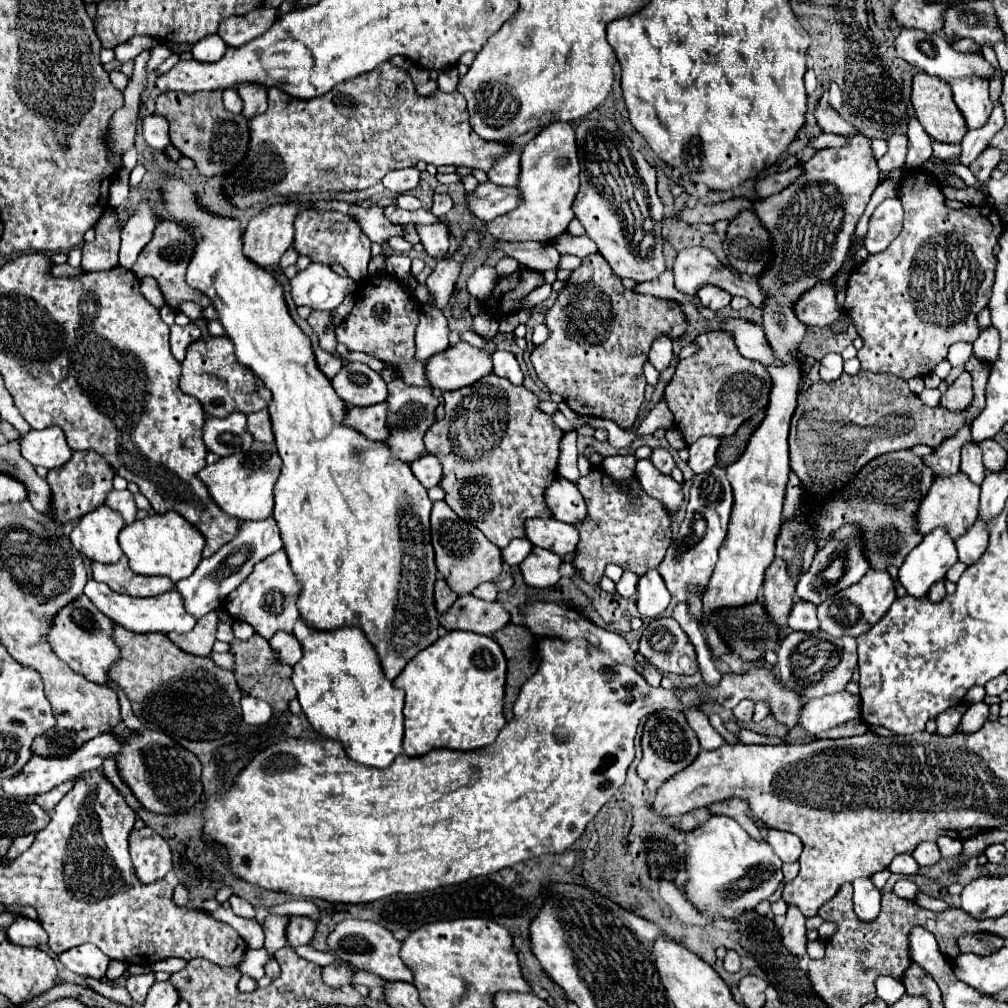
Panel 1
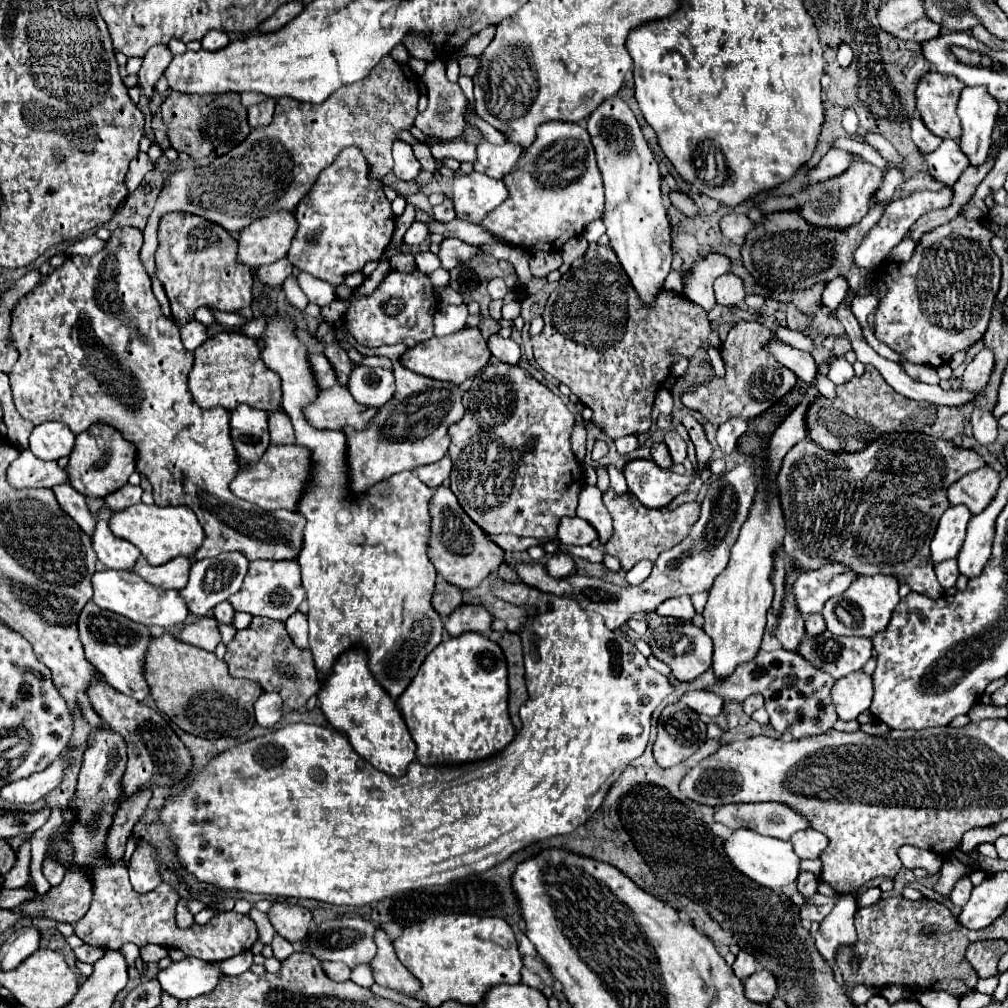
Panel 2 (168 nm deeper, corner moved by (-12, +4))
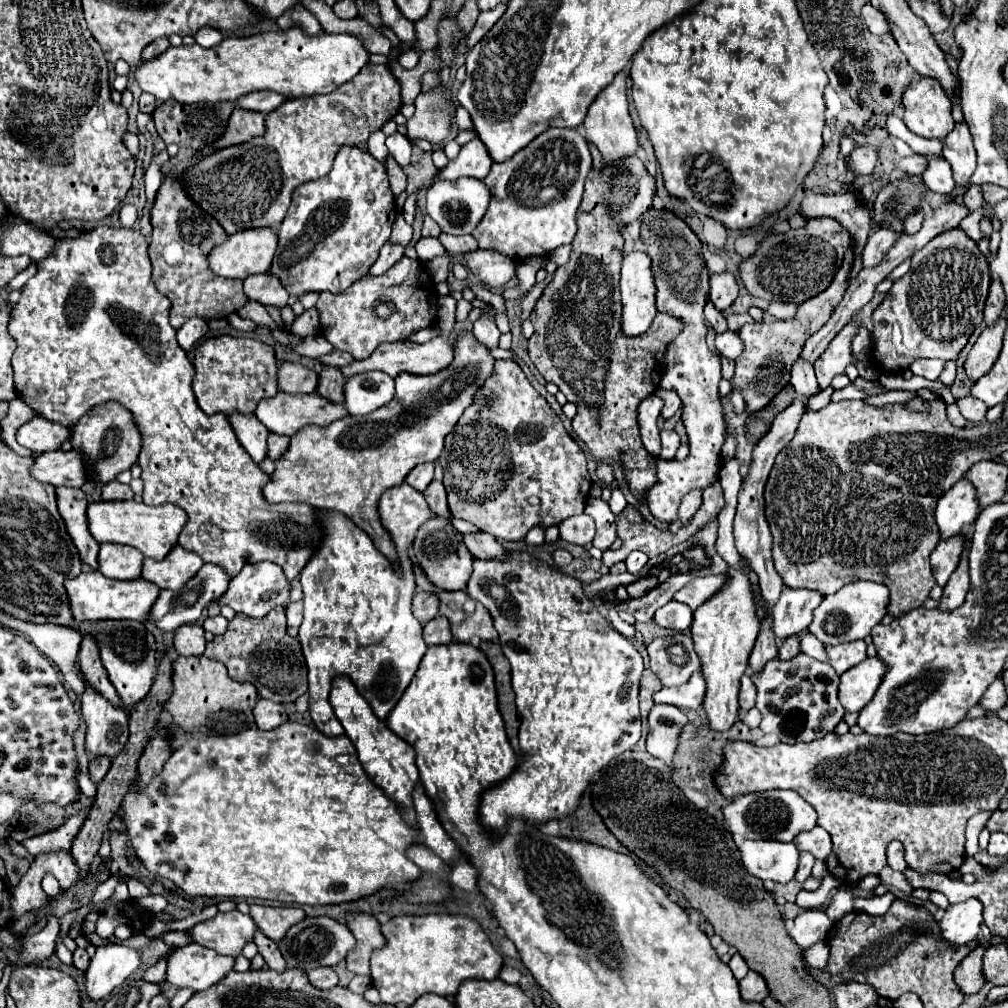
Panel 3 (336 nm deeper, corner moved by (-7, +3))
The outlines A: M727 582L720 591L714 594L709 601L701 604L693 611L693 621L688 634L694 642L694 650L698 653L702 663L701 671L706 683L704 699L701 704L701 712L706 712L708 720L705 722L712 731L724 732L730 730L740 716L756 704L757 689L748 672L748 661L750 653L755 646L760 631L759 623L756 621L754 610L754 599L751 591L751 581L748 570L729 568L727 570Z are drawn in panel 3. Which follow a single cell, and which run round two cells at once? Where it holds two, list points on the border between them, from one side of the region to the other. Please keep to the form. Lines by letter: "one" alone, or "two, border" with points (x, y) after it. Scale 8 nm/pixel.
A: two, border (747, 672), (739, 678), (738, 682), (737, 700), (740, 715)

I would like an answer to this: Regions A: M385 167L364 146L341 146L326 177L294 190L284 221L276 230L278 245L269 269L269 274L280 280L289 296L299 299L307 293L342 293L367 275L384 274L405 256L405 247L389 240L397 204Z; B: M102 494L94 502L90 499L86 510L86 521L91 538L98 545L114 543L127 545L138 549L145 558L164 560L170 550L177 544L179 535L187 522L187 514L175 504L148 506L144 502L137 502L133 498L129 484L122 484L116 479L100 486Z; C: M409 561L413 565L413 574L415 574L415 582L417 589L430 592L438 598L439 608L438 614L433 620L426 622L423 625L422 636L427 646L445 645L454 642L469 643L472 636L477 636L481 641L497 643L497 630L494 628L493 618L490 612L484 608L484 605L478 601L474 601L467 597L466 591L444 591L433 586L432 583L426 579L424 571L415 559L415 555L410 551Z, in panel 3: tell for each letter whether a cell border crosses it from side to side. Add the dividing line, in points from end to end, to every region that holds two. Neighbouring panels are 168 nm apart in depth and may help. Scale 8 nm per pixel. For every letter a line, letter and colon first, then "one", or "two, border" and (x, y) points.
A: two, border (388, 240), (381, 246), (374, 263), (369, 268), (369, 274)
B: two, border (99, 498), (106, 500), (132, 499)
C: two, border (437, 616), (443, 616), (446, 619), (450, 636), (453, 640)

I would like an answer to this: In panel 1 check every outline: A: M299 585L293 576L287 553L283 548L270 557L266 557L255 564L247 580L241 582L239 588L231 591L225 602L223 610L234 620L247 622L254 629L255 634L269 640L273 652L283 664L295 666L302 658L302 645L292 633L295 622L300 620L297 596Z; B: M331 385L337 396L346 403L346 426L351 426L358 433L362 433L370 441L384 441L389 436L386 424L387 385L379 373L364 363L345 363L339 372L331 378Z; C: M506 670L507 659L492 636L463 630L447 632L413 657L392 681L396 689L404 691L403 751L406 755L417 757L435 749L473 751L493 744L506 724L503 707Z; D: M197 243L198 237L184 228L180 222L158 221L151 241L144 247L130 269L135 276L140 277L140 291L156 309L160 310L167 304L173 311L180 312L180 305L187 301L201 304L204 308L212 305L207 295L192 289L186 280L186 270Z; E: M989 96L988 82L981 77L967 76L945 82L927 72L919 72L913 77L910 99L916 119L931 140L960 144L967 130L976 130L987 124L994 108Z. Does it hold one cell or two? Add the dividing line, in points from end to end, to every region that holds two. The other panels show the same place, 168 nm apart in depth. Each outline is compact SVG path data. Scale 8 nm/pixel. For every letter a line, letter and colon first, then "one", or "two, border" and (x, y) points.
A: two, border (291, 632), (279, 629), (269, 640)
B: two, border (384, 402), (368, 404), (363, 407), (347, 405)
C: one
D: two, border (140, 277), (142, 275), (152, 276), (158, 284), (158, 289), (166, 303)
E: two, border (949, 82), (952, 100), (968, 129)

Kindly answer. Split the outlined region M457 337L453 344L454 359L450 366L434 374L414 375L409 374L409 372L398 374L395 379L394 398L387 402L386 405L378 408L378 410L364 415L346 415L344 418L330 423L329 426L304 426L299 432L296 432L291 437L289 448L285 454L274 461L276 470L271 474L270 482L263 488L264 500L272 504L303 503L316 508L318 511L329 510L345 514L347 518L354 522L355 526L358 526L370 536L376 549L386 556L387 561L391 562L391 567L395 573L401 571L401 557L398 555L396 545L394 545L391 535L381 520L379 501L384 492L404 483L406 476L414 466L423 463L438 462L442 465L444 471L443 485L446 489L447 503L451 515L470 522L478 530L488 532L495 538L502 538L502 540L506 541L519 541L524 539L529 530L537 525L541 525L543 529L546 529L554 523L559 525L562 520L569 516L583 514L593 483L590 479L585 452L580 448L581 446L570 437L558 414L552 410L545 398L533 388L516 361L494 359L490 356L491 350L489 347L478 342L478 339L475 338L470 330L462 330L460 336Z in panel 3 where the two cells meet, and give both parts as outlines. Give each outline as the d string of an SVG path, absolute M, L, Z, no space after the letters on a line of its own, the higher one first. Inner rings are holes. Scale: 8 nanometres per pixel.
M462 330L453 344L454 359L450 366L434 374L414 375L409 372L398 374L395 379L394 398L378 410L364 415L346 415L329 426L304 426L291 437L288 450L281 458L274 461L274 473L270 482L263 488L264 500L272 504L303 503L318 511L338 511L345 514L373 541L376 549L391 562L395 573L401 571L401 557L396 545L384 526L380 513L379 501L384 492L404 483L406 476L414 466L423 463L435 463L444 450L447 434L451 432L475 400L475 395L482 386L495 376L497 359L490 356L489 347L475 338L470 330Z
M497 359L494 369L495 376L490 377L489 381L482 386L482 389L478 390L473 404L465 410L457 424L453 426L451 432L447 434L444 442L444 450L442 454L440 454L440 457L438 457L437 462L442 465L444 471L443 485L446 489L447 503L451 515L455 518L470 522L470 524L476 526L478 530L488 532L495 538L502 538L502 540L506 541L519 541L524 539L526 534L529 533L529 530L537 525L541 525L543 529L546 529L554 523L559 525L562 520L569 516L583 514L593 483L590 479L585 452L580 448L581 446L570 437L558 414L552 410L545 398L533 388L517 362Z

